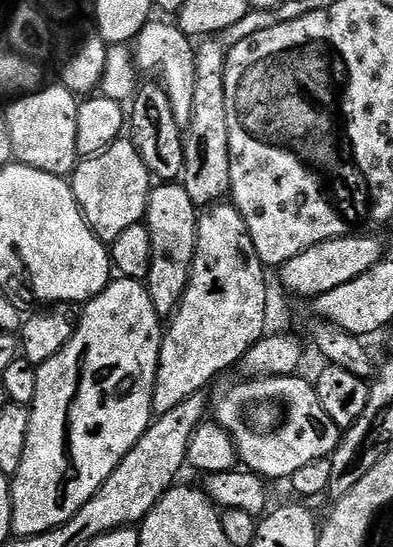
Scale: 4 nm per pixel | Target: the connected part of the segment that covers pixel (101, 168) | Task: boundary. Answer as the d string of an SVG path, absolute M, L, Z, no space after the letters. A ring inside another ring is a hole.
M118 139L99 155L78 160L77 168L71 174L71 184L85 222L100 241L111 243L119 239L127 227L144 222L151 175L143 159L139 159L139 151L132 140Z

